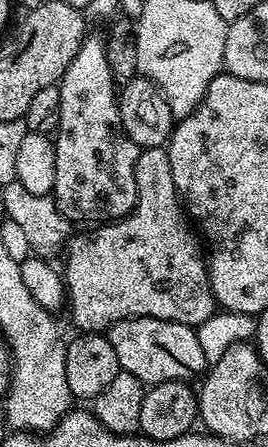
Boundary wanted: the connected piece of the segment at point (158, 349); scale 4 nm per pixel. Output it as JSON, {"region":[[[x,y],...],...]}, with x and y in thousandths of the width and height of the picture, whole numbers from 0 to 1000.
{"region":[[[489,709],[414,727],[396,752],[410,776],[425,776],[425,794],[440,794],[451,828],[500,839],[500,848],[515,848],[545,866],[623,852],[713,855],[713,843],[743,846],[784,817],[754,790],[731,736],[660,718]]]}

